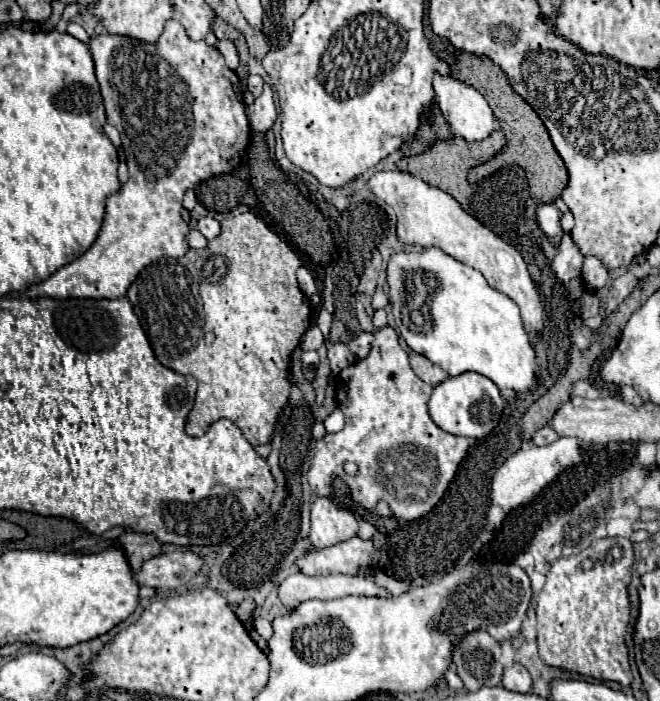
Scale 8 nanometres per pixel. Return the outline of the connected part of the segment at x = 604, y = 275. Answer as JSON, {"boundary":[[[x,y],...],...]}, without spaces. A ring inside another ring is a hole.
{"boundary":[[[586,256],[584,268],[582,268],[582,278],[584,278],[584,286],[588,290],[600,290],[608,282],[608,268],[604,268],[604,264],[598,258]]]}

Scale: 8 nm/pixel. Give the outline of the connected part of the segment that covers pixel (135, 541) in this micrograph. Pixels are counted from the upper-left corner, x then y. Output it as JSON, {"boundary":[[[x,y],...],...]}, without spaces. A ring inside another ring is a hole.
{"boundary":[[[130,532],[130,534],[120,536],[114,542],[120,542],[122,544],[122,548],[126,552],[126,558],[128,558],[128,562],[130,562],[130,566],[132,566],[134,572],[138,572],[142,568],[142,562],[150,560],[152,556],[162,554],[162,544],[152,534]]]}

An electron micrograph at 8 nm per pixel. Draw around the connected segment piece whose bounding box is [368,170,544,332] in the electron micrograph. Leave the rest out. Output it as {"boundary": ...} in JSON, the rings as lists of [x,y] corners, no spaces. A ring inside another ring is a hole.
{"boundary":[[[400,170],[374,172],[368,178],[368,190],[396,210],[398,216],[396,236],[400,244],[404,246],[416,244],[422,248],[436,246],[448,256],[456,258],[458,262],[468,264],[474,270],[482,272],[482,276],[488,280],[488,284],[492,284],[492,288],[504,292],[518,304],[528,332],[542,330],[544,308],[520,252],[510,244],[506,244],[502,238],[498,238],[494,232],[490,232],[486,226],[482,226],[476,218],[472,218],[448,192],[440,188],[432,188],[422,178],[416,178]]]}

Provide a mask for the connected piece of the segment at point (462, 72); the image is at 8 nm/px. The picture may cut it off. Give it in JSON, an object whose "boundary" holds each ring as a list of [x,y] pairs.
{"boundary":[[[456,52],[456,62],[452,64],[452,76],[454,78],[462,78],[464,84],[474,86],[490,104],[490,108],[494,110],[496,120],[502,126],[502,132],[506,134],[506,146],[502,148],[502,152],[498,152],[492,160],[488,160],[486,164],[480,164],[476,168],[472,168],[468,172],[468,182],[480,182],[482,178],[498,172],[504,166],[520,166],[522,170],[526,170],[528,176],[528,186],[530,186],[530,196],[536,204],[552,204],[556,198],[560,198],[562,190],[568,184],[568,170],[564,160],[560,158],[560,154],[556,152],[550,134],[546,130],[546,126],[542,124],[542,120],[538,118],[538,114],[532,110],[532,106],[512,90],[506,74],[500,70],[500,66],[496,66],[490,58],[486,56],[474,56],[468,52]]]}

